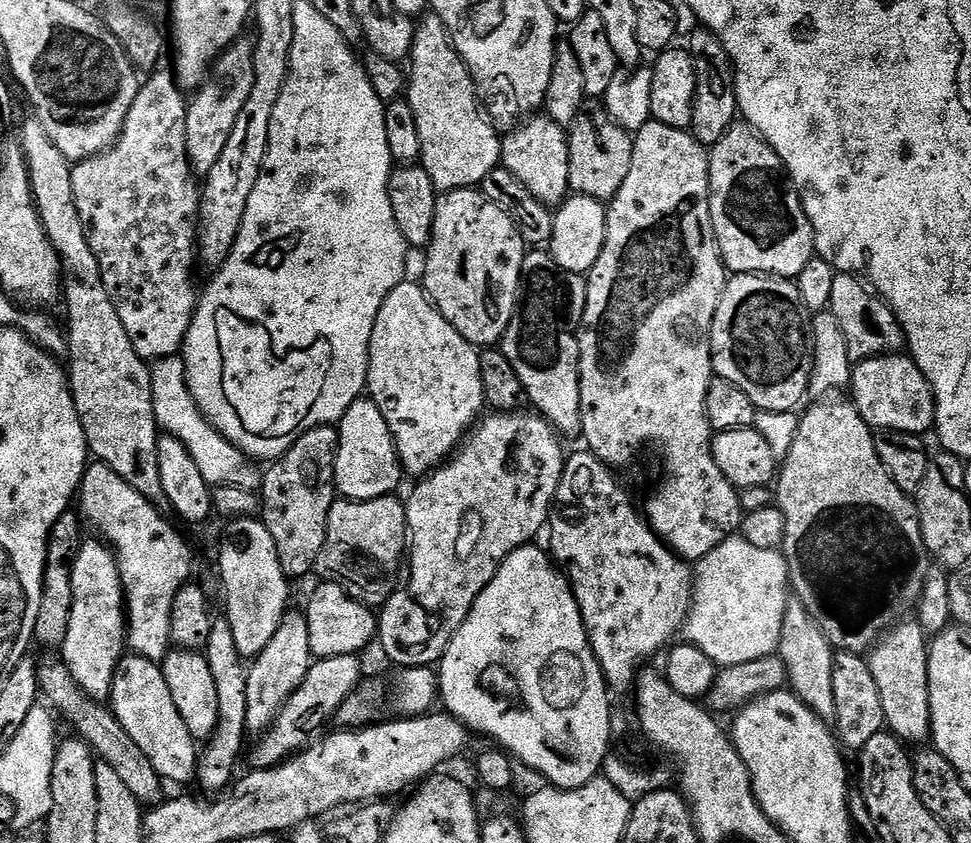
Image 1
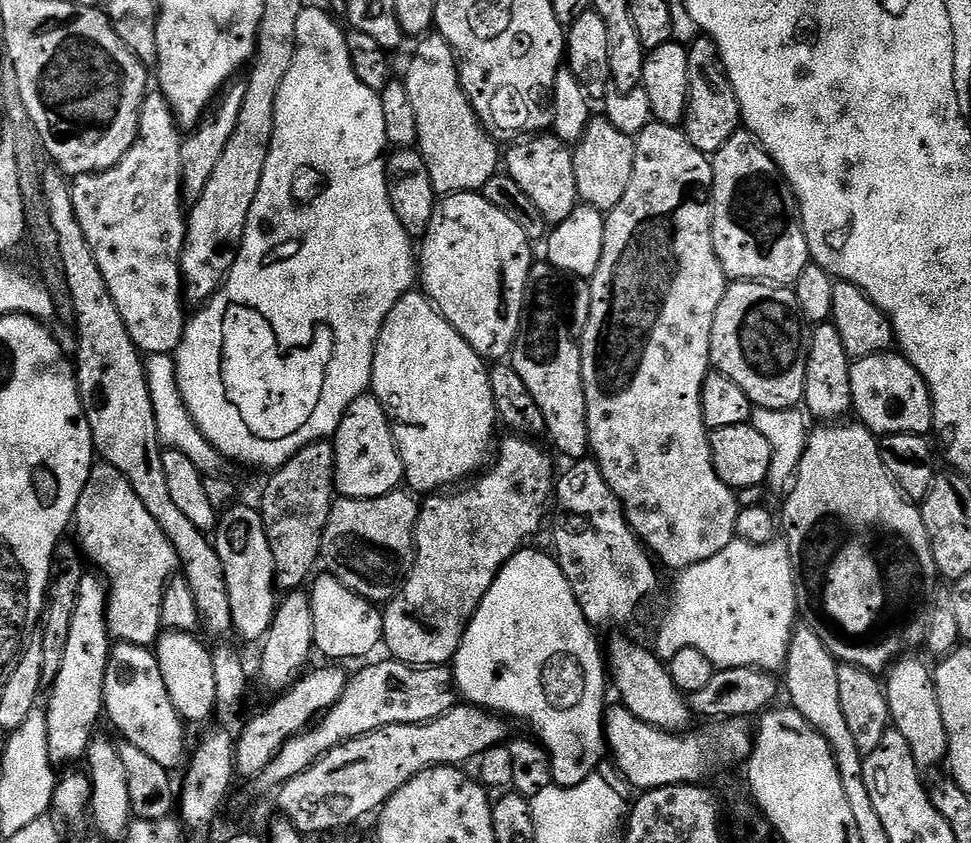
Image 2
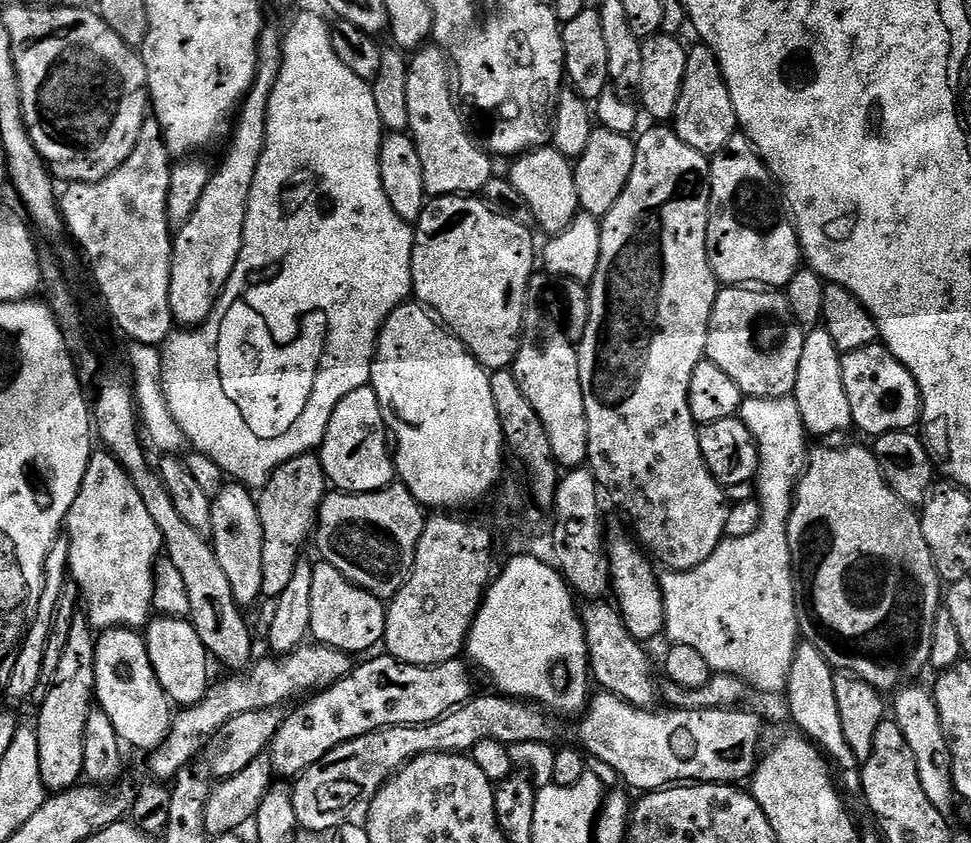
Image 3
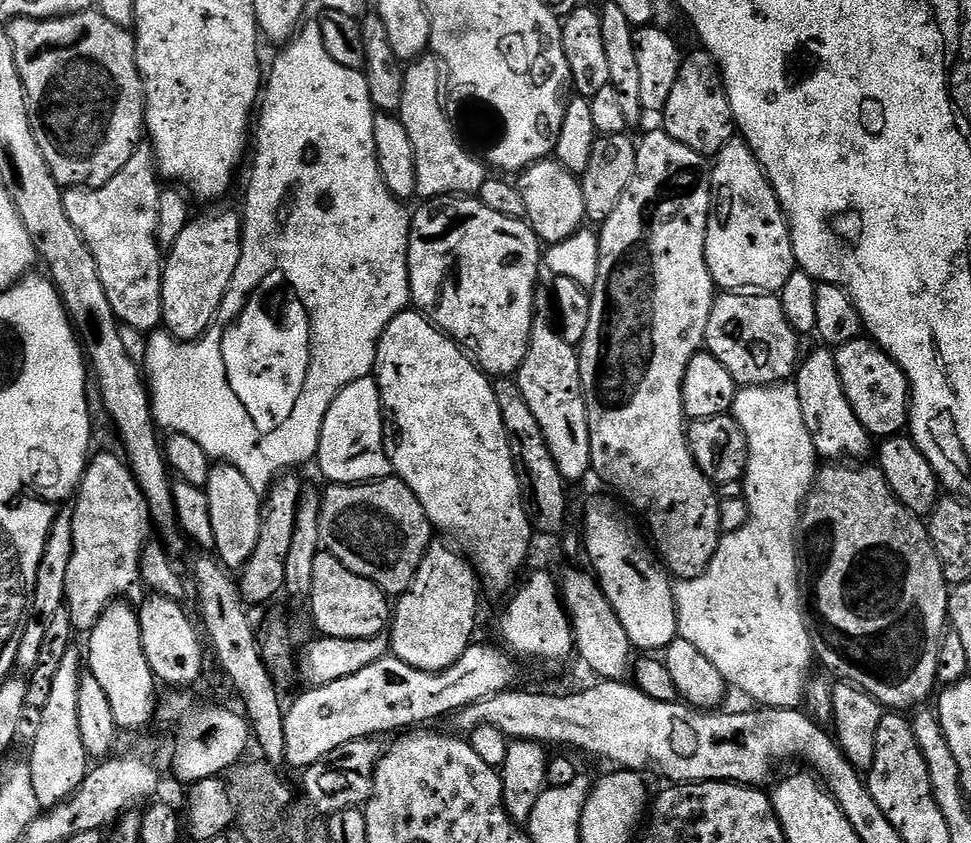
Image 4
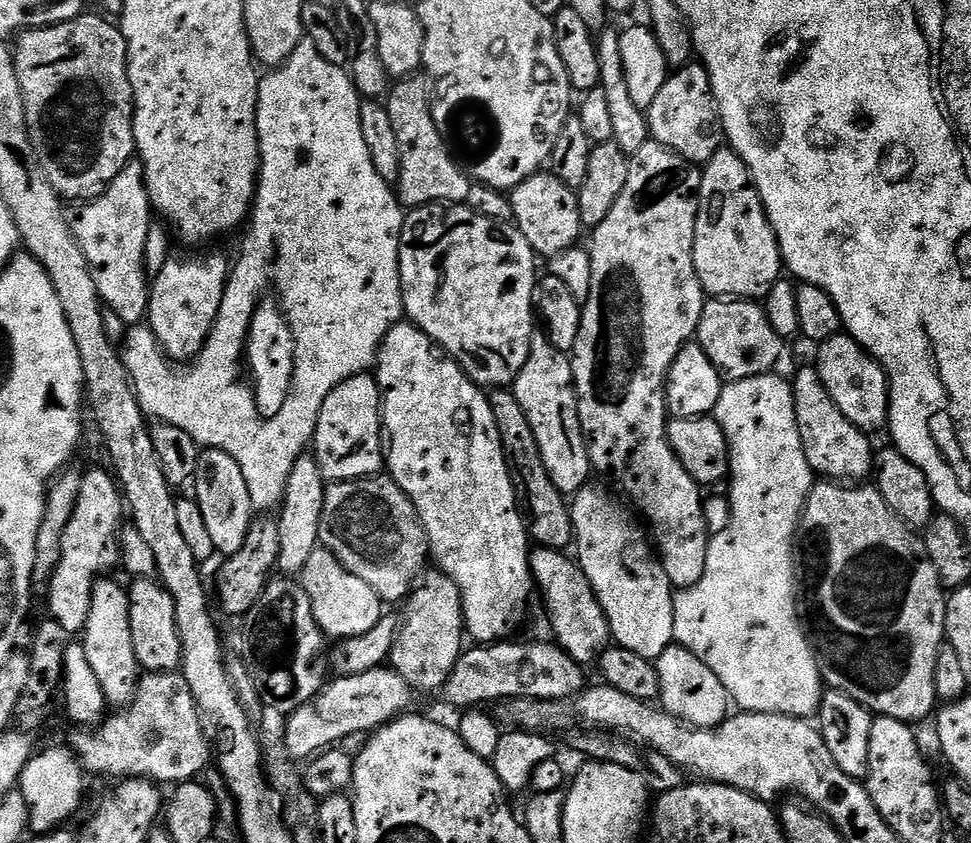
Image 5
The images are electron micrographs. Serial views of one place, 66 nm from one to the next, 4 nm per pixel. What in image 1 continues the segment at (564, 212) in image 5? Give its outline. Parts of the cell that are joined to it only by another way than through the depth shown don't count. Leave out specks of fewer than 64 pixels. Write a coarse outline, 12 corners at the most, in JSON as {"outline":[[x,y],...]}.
{"outline":[[536,114],[503,137],[500,164],[540,202],[570,189],[565,125]]}

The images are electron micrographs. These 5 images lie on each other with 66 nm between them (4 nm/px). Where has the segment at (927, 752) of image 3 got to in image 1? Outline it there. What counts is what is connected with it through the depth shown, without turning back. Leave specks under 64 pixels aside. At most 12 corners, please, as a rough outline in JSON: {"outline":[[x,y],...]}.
{"outline":[[919,623],[885,631],[867,661],[887,731],[932,734],[930,644]]}

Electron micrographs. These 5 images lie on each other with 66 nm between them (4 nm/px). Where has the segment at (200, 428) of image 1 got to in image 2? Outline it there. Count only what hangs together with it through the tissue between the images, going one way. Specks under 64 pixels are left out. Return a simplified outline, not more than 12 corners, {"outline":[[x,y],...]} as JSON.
{"outline":[[175,359],[144,361],[161,445],[219,473],[220,451],[182,402]]}

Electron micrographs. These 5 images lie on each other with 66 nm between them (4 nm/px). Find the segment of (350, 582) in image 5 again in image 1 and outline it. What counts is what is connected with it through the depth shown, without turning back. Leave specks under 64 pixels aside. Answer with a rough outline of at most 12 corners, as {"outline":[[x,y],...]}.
{"outline":[[327,582],[308,600],[313,657],[363,653],[378,616]]}

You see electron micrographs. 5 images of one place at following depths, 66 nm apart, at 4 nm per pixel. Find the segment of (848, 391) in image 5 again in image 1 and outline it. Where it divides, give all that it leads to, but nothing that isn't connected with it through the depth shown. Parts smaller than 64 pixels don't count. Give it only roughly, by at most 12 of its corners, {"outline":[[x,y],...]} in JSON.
{"outline":[[908,354],[859,361],[851,403],[873,430],[920,436],[936,393]]}

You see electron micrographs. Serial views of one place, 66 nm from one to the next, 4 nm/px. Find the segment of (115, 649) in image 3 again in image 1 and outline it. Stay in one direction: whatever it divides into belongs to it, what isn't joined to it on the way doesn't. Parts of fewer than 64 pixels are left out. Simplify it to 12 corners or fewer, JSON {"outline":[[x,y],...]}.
{"outline":[[125,655],[110,707],[169,785],[195,781],[198,742],[161,665]]}

